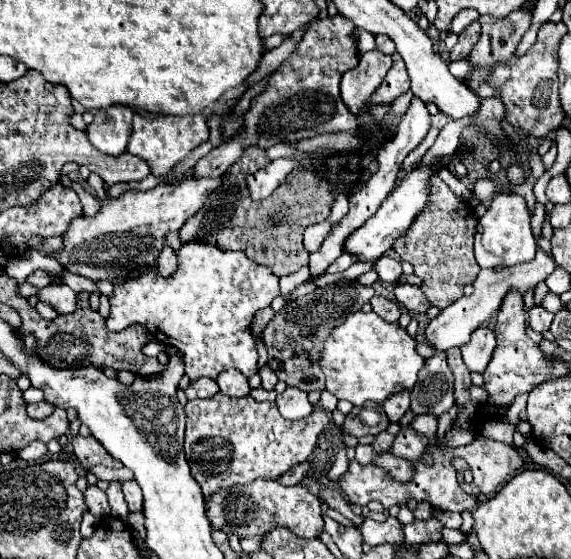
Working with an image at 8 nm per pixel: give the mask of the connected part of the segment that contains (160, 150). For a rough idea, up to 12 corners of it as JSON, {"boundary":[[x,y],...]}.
{"boundary":[[134,114],[128,152],[166,176],[208,140],[204,116]]}

